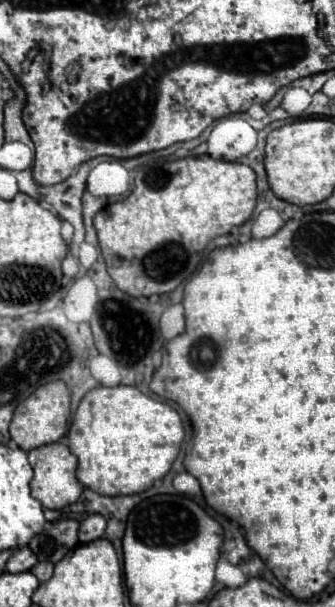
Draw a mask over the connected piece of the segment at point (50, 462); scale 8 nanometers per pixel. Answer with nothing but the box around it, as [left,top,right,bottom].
[29,442,83,510]

